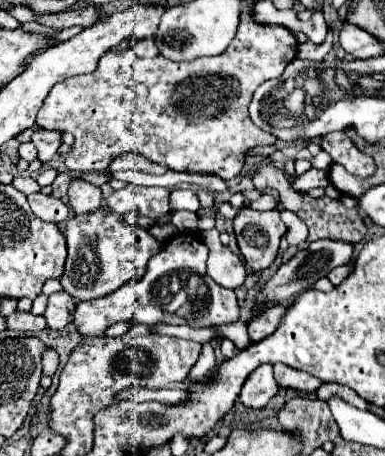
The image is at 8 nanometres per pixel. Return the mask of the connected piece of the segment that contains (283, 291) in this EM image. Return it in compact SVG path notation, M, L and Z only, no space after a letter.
M318 239L318 241L312 241L308 249L302 249L298 251L288 263L284 263L276 275L266 283L266 287L262 289L260 297L258 297L258 303L274 303L278 299L288 299L292 295L300 295L302 291L310 289L320 277L326 277L334 267L338 265L344 265L344 263L350 263L352 259L352 253L354 253L354 245L348 243L348 241L332 241L332 239Z

